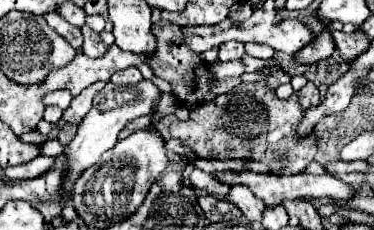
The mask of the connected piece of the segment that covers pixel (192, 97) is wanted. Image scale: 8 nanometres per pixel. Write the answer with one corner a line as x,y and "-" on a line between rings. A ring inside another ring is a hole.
160,22
160,24
154,24
154,32
156,32
156,40
158,40
158,50
156,50
156,56
152,60
152,70
154,70
154,74
158,78
164,78
164,80
168,80
172,84
176,98
182,104
186,104
188,108
194,110
198,104
210,102
214,96
224,94
224,92
228,92
228,90
232,90
234,86
240,84
240,78
226,78
222,82
216,80
208,72
208,66
198,58
198,54
192,52
184,44
184,38
182,38
182,32
180,32
178,24

